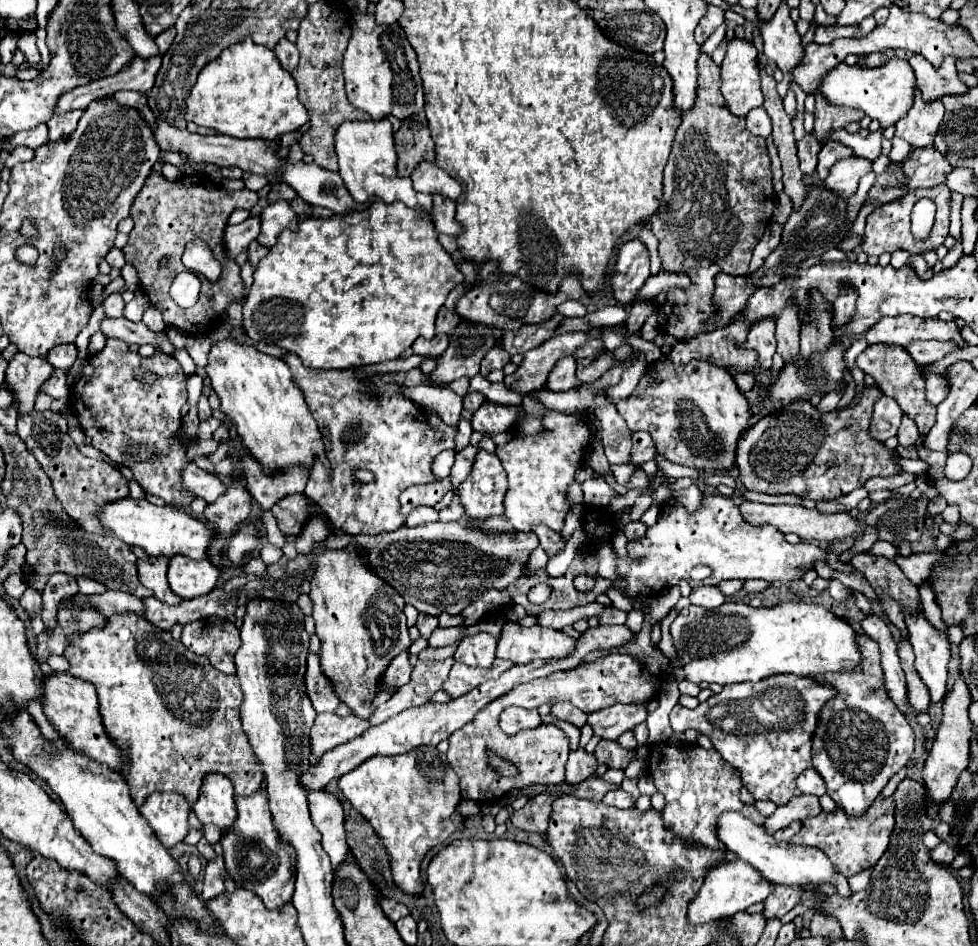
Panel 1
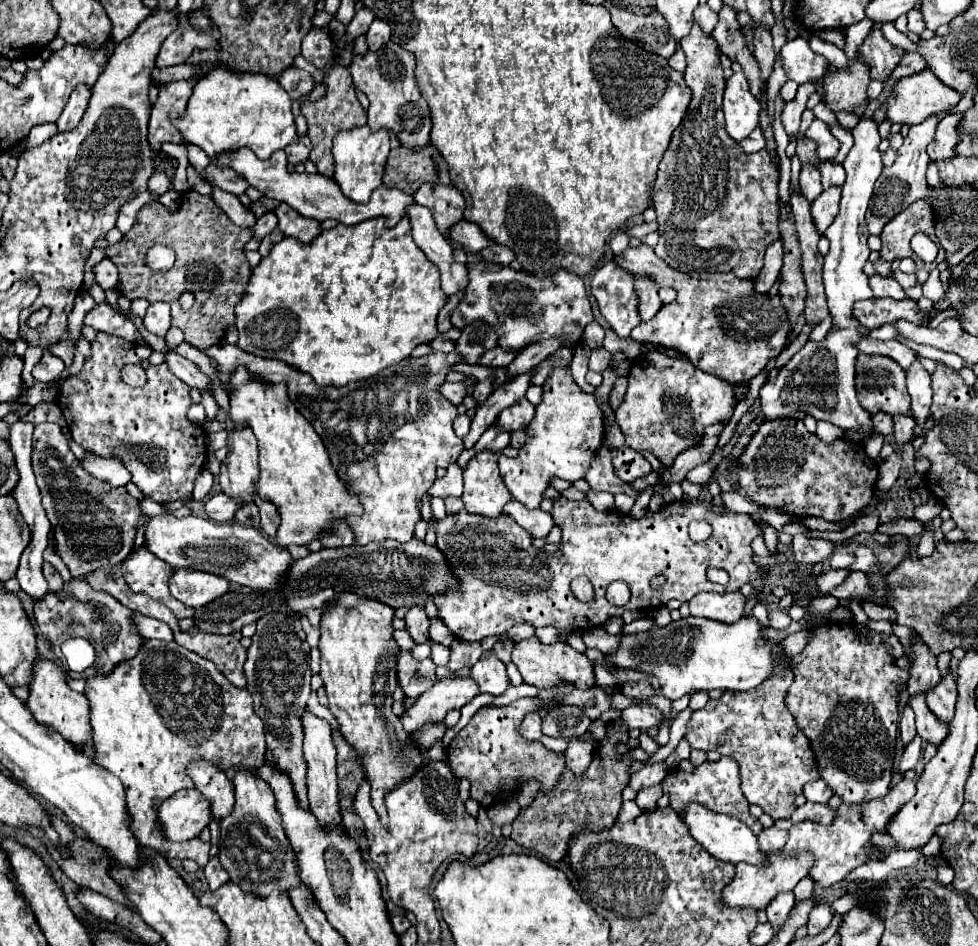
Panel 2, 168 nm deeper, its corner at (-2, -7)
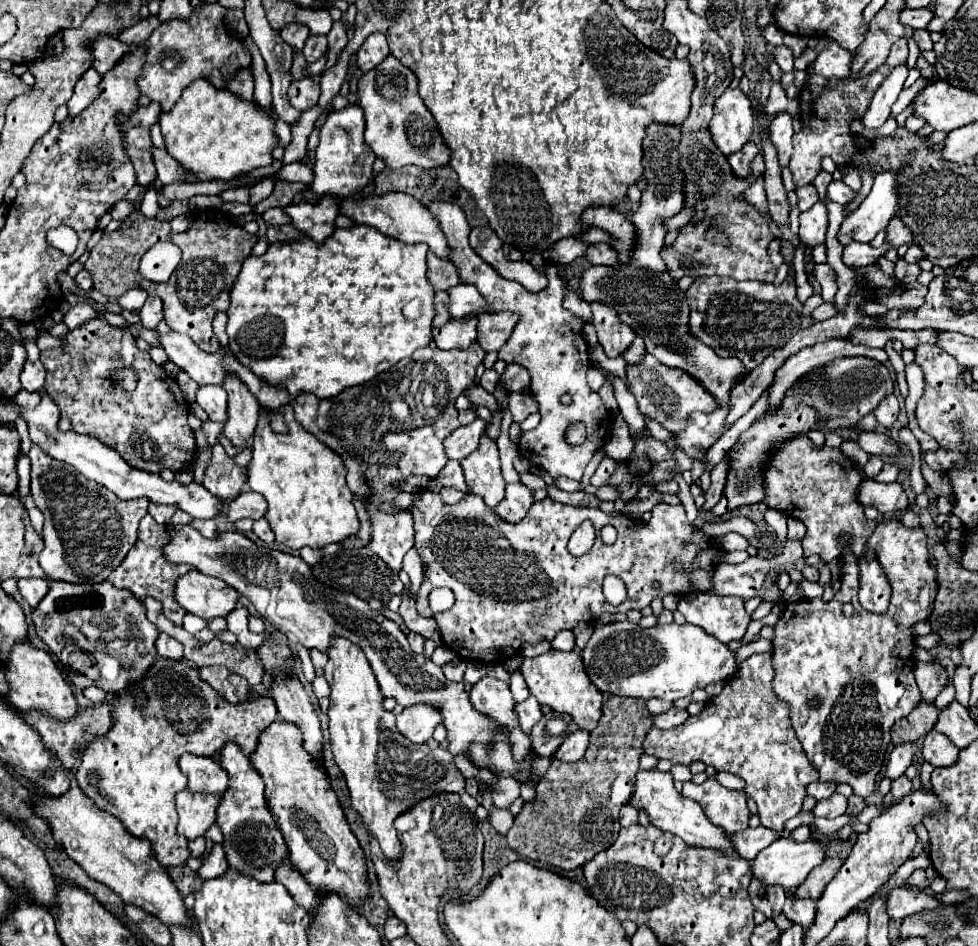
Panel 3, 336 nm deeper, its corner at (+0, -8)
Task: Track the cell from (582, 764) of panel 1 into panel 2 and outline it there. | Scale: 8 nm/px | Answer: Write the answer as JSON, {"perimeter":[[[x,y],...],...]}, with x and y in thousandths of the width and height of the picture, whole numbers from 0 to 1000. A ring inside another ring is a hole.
{"perimeter":[[[587,780],[583,782],[579,795],[577,795],[577,801],[579,801],[579,810],[591,820],[595,818],[603,803],[605,803],[605,782],[595,782],[595,780]]]}

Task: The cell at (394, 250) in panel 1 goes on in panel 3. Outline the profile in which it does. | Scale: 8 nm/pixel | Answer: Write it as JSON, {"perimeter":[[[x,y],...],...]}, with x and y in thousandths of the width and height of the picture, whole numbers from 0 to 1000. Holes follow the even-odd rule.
{"perimeter":[[[374,238],[344,242],[329,257],[307,251],[276,259],[268,272],[256,270],[247,278],[247,286],[237,303],[237,320],[231,329],[235,369],[274,405],[292,407],[299,420],[305,413],[315,413],[335,422],[354,409],[372,405],[442,360],[446,308],[436,293],[436,267],[436,257],[411,257]],[[423,314],[431,318],[431,327],[425,339],[417,339],[411,333],[411,325]]]}

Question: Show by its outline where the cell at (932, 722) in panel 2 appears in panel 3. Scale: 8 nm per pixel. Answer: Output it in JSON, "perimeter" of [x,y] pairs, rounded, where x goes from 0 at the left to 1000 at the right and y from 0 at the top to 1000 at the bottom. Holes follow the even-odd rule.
{"perimeter":[[[955,771],[945,777],[943,798],[955,811],[969,811],[971,807],[975,807],[975,802],[980,802],[980,794],[982,792],[967,777],[963,777]]]}

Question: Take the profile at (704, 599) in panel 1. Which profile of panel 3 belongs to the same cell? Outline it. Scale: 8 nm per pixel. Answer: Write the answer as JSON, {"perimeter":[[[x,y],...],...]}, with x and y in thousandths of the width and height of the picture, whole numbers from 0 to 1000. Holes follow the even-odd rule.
{"perimeter":[[[712,627],[712,629],[701,629],[693,635],[693,646],[701,652],[703,659],[720,663],[722,669],[730,671],[732,675],[738,675],[738,680],[746,680],[748,675],[757,675],[763,669],[763,663],[767,659],[768,653],[763,644],[761,644],[761,635],[744,629],[744,631],[736,631],[730,627]]]}

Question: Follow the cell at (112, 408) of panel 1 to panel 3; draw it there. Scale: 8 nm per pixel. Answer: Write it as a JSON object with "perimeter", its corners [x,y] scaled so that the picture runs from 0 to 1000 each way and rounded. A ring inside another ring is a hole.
{"perimeter":[[[94,337],[74,348],[65,358],[70,360],[65,371],[43,371],[41,379],[49,390],[45,409],[59,428],[61,441],[72,443],[74,456],[102,464],[121,477],[133,494],[151,500],[190,496],[200,477],[200,462],[190,447],[192,426],[180,401],[172,399],[149,371],[137,367],[137,356],[129,346],[115,346],[104,337]],[[127,386],[141,392],[141,407],[135,415],[117,409],[110,401],[115,392]]]}

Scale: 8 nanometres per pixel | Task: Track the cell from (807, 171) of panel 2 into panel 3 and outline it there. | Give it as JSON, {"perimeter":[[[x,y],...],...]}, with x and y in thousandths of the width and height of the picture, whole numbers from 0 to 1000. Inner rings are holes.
{"perimeter":[[[824,196],[824,198],[814,200],[814,206],[816,206],[816,219],[818,219],[818,223],[828,221],[836,212],[836,202],[834,202],[832,196]]]}

